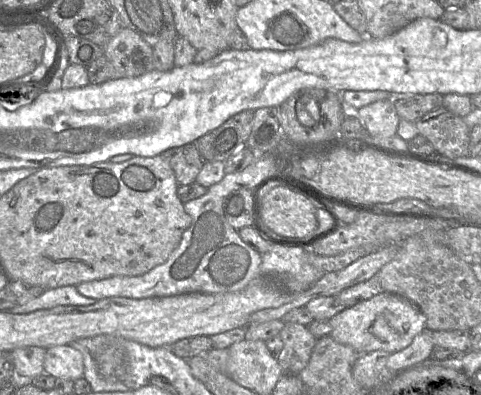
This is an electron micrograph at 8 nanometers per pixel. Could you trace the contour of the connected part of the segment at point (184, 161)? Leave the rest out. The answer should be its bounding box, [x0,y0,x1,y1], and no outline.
[161,143,204,185]

